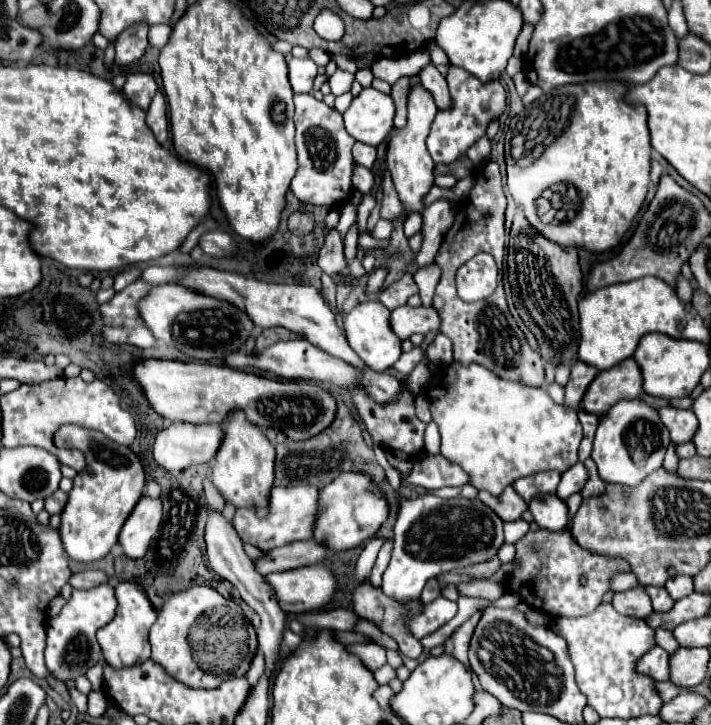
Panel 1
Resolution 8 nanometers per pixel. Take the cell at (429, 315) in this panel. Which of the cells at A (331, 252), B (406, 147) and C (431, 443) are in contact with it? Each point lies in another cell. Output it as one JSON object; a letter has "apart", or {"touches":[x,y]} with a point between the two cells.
{"A":"apart","B":"apart","C":"apart"}

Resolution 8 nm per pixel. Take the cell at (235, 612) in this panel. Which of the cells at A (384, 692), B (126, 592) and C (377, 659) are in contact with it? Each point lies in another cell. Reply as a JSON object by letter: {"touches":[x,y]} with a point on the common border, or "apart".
{"A":"apart","B":{"touches":[148,635]},"C":"apart"}

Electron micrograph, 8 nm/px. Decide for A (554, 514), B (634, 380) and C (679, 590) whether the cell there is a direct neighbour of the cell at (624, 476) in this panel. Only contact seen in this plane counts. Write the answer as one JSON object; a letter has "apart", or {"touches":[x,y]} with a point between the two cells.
{"A":"apart","B":{"touches":[617,402]},"C":"apart"}

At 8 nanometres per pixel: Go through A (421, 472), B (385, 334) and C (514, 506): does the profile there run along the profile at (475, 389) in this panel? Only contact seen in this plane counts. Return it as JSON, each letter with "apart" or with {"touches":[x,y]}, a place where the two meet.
{"A":{"touches":[456,464]},"B":"apart","C":{"touches":[495,494]}}

